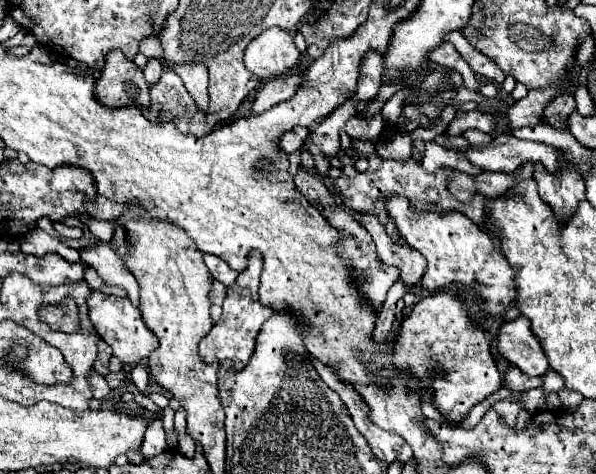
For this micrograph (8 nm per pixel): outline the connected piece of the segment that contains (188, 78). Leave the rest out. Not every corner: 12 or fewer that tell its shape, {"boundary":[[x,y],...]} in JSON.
{"boundary":[[171,64],[189,94],[207,108],[207,68],[203,64]]}

